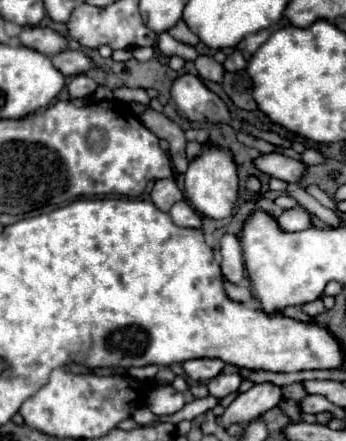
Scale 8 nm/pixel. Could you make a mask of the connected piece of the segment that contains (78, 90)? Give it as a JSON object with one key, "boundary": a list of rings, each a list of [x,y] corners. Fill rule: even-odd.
{"boundary":[[[78,74],[68,82],[68,92],[70,98],[88,98],[96,92],[96,82],[92,78],[88,78],[86,74]]]}

